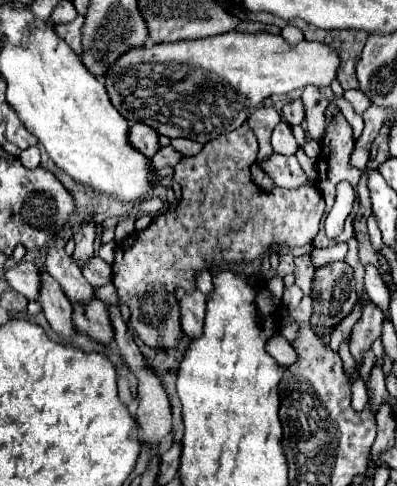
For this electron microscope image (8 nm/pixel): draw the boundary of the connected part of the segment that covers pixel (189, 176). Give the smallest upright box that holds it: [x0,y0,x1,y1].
[113,124,325,348]

